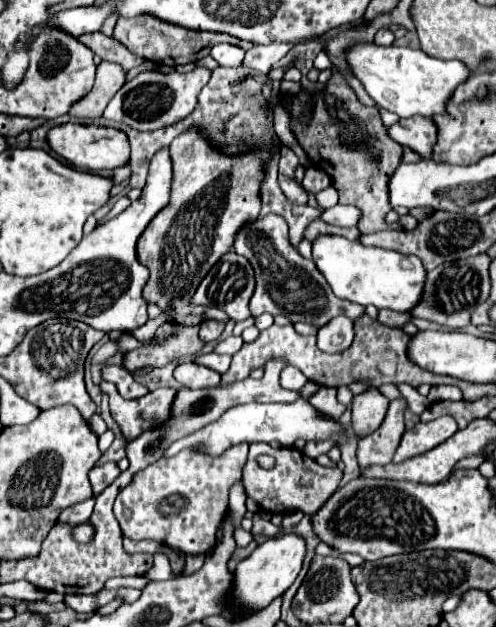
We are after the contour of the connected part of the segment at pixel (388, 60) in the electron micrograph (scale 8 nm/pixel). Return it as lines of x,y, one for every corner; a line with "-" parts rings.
355,42
345,50
347,64
353,76
363,84
365,92
375,100
377,106
395,112
401,118
413,114
433,116
445,112
445,102
457,84
469,78
469,70
461,60
441,60
427,56
423,50
409,46
377,46
373,42

